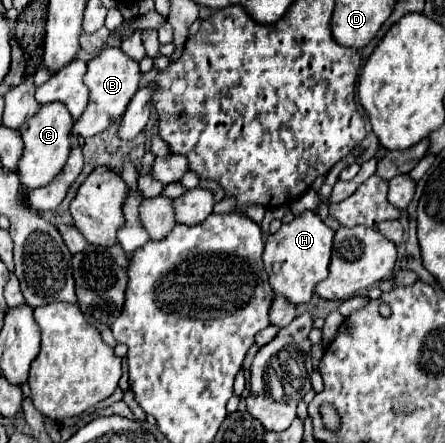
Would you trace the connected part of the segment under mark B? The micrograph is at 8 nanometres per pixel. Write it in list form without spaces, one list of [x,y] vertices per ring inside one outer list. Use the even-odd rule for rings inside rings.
[[[105,47],[99,55],[89,59],[87,73],[83,79],[89,89],[89,103],[87,103],[83,115],[73,123],[71,135],[93,137],[93,135],[105,131],[111,123],[117,123],[123,117],[131,97],[137,93],[139,79],[141,79],[139,63],[133,61],[131,57],[127,57],[119,47]]]

